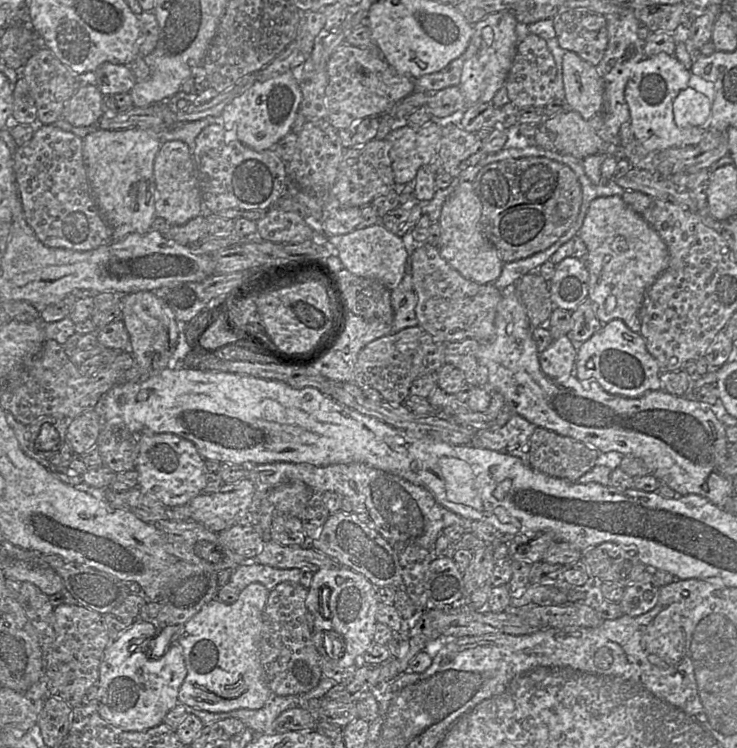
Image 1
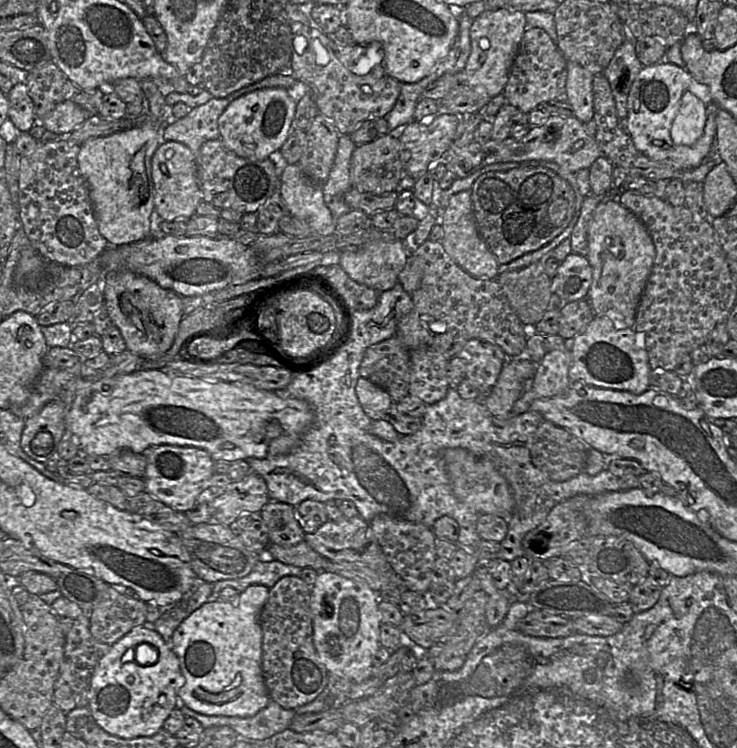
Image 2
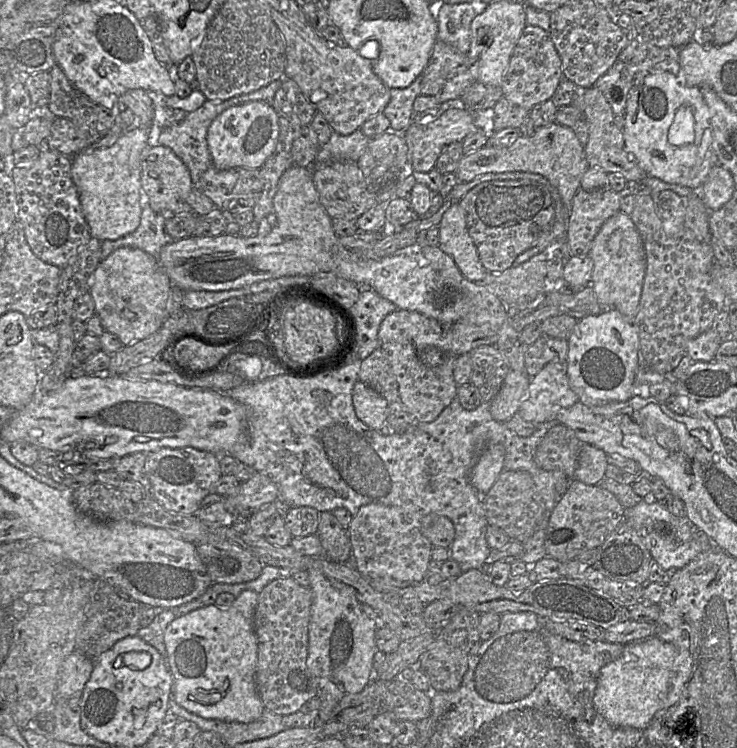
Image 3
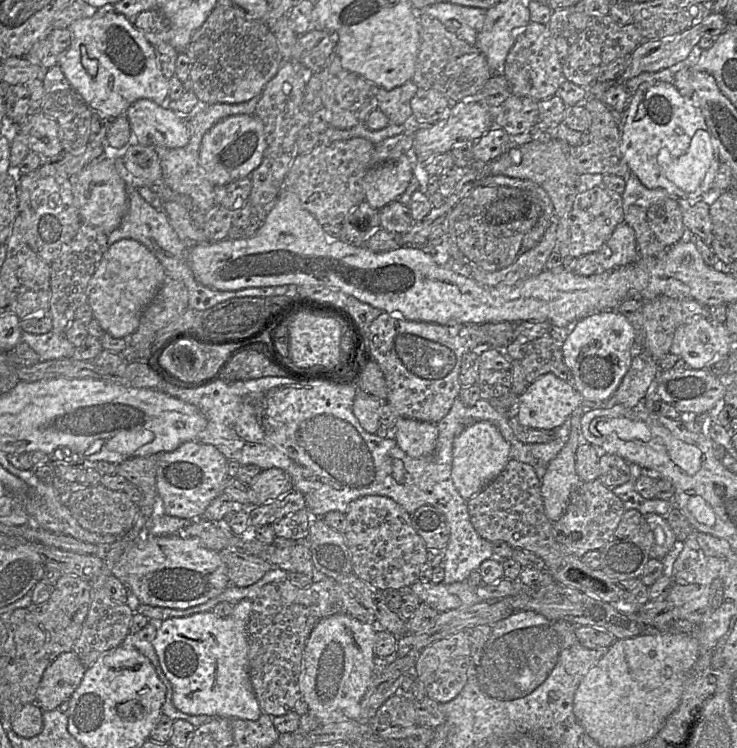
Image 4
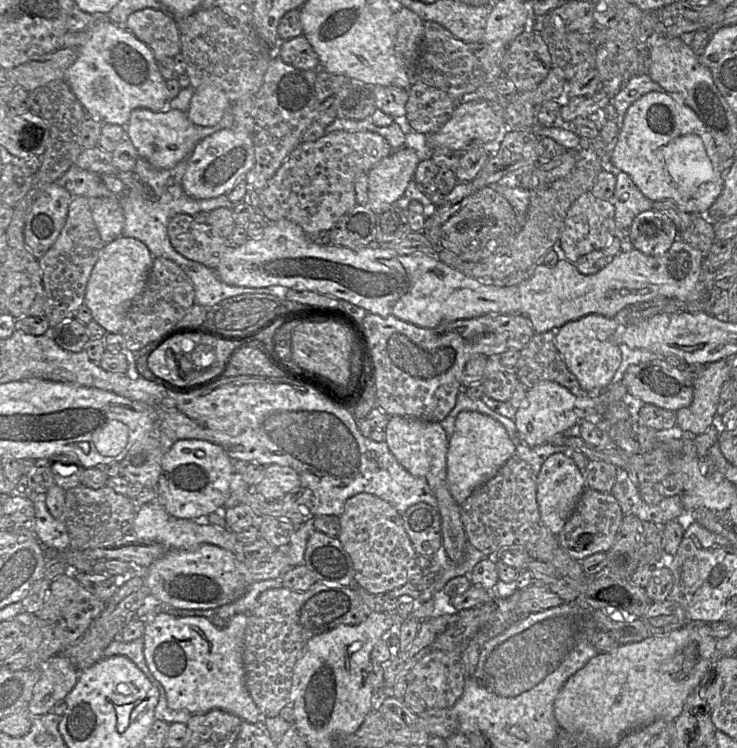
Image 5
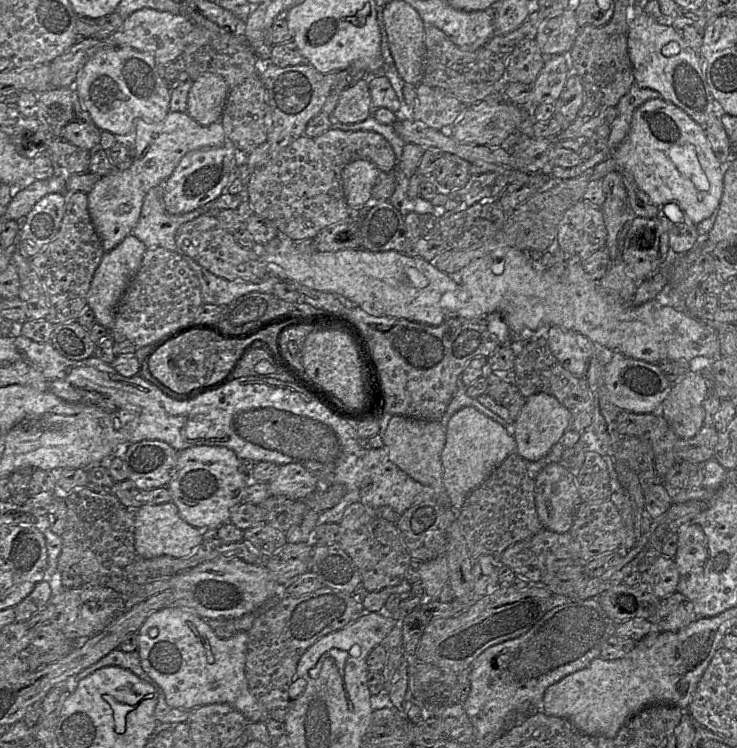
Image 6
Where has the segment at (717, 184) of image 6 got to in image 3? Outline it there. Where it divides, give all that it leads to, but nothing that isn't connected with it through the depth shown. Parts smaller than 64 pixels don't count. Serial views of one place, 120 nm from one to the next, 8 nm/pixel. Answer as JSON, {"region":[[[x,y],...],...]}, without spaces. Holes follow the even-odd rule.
{"region":[[[648,70],[637,74],[628,94],[624,117],[622,132],[625,148],[650,177],[700,190],[711,169],[719,164],[714,150],[713,128],[707,104],[702,98],[693,98],[691,87],[680,83],[677,76],[670,72]],[[682,105],[692,109],[695,140],[689,145],[674,146],[668,141],[668,132],[676,111]]]}

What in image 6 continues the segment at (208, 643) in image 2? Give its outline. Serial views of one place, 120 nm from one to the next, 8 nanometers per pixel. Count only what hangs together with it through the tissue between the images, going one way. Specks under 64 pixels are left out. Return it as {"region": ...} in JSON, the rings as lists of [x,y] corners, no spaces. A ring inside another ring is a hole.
{"region":[[[167,606],[152,612],[137,633],[137,651],[141,666],[161,687],[170,707],[191,711],[207,704],[226,703],[242,713],[250,723],[264,721],[267,712],[250,692],[245,676],[248,632],[238,631],[228,639],[220,639],[207,620],[193,611],[178,606]],[[151,628],[157,628],[159,631],[155,638],[148,634]]]}

